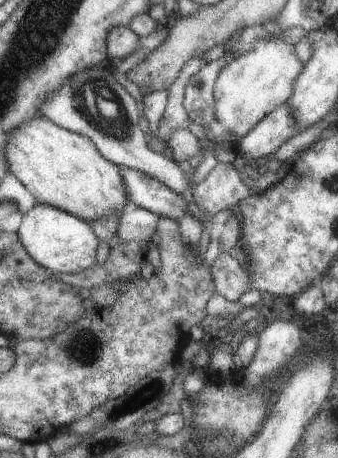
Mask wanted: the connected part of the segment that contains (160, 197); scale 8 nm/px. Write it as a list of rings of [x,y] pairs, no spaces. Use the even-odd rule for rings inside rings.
[[[123,165],[118,166],[118,171],[125,187],[129,208],[143,208],[173,221],[190,211],[198,217],[191,204],[183,201],[179,194],[167,189],[154,177]]]

